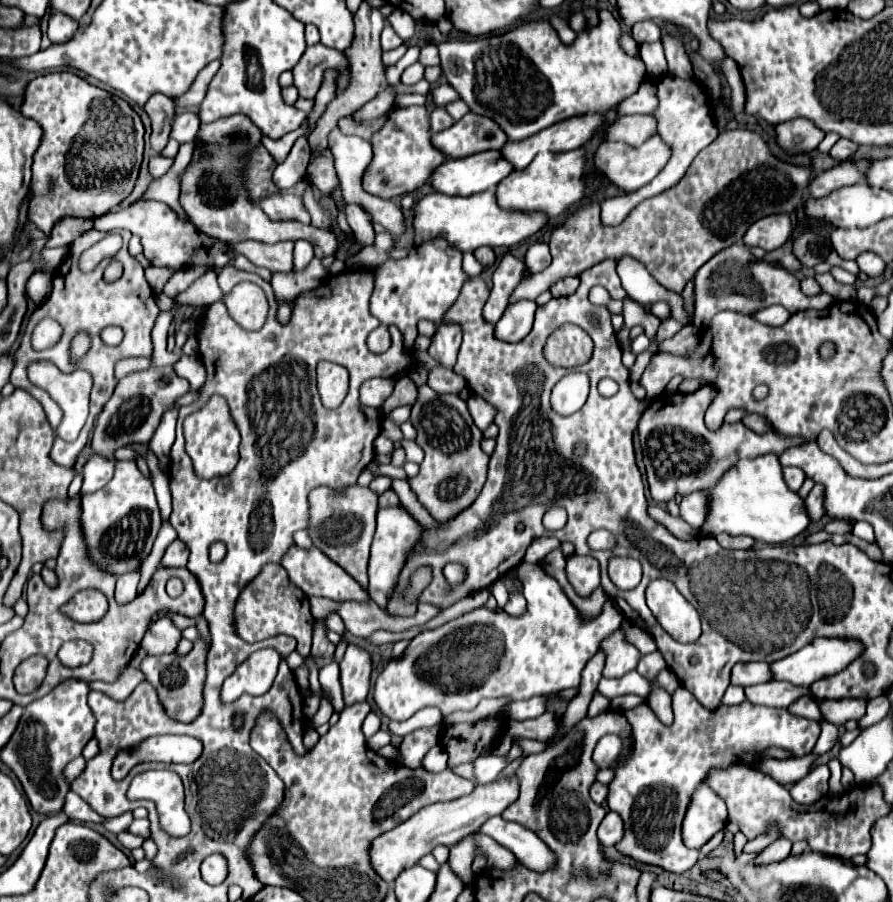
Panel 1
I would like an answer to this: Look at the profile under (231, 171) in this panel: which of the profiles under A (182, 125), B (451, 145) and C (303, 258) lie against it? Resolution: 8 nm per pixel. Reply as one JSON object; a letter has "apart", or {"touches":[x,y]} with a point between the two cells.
{"A":{"touches":[198,131]},"B":"apart","C":{"touches":[308,242]}}

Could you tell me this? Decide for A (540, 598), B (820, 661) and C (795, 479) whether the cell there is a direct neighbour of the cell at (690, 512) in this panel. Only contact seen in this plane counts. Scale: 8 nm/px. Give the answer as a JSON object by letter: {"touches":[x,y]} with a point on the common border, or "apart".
{"A":"apart","B":"apart","C":"apart"}

